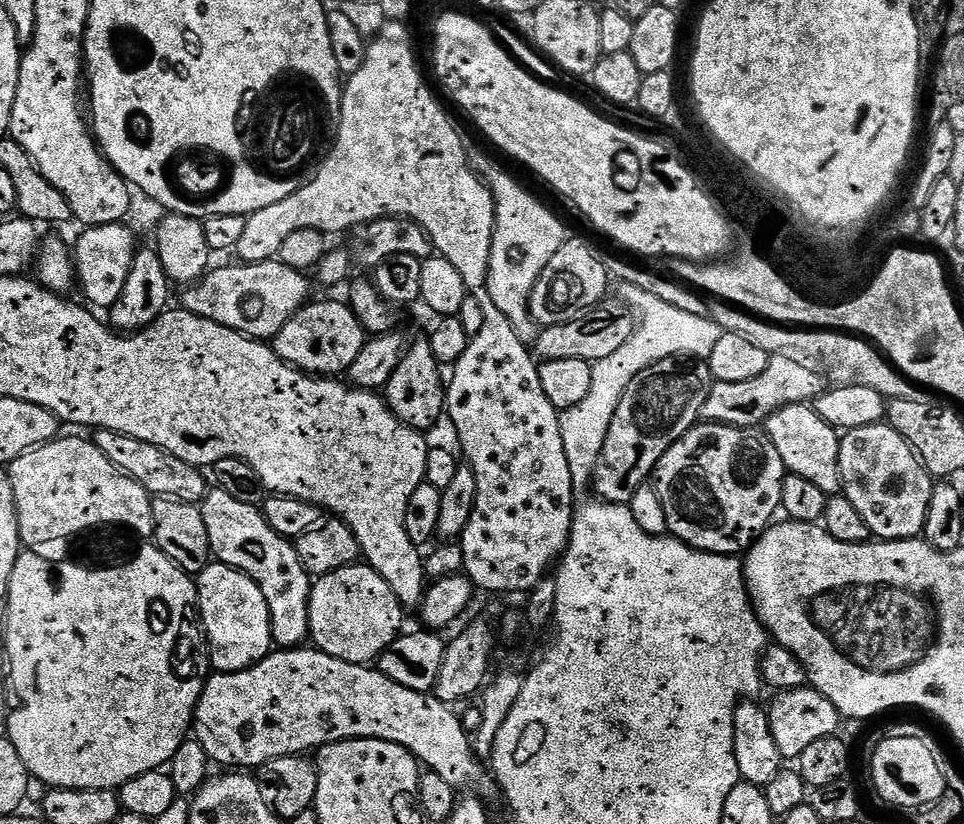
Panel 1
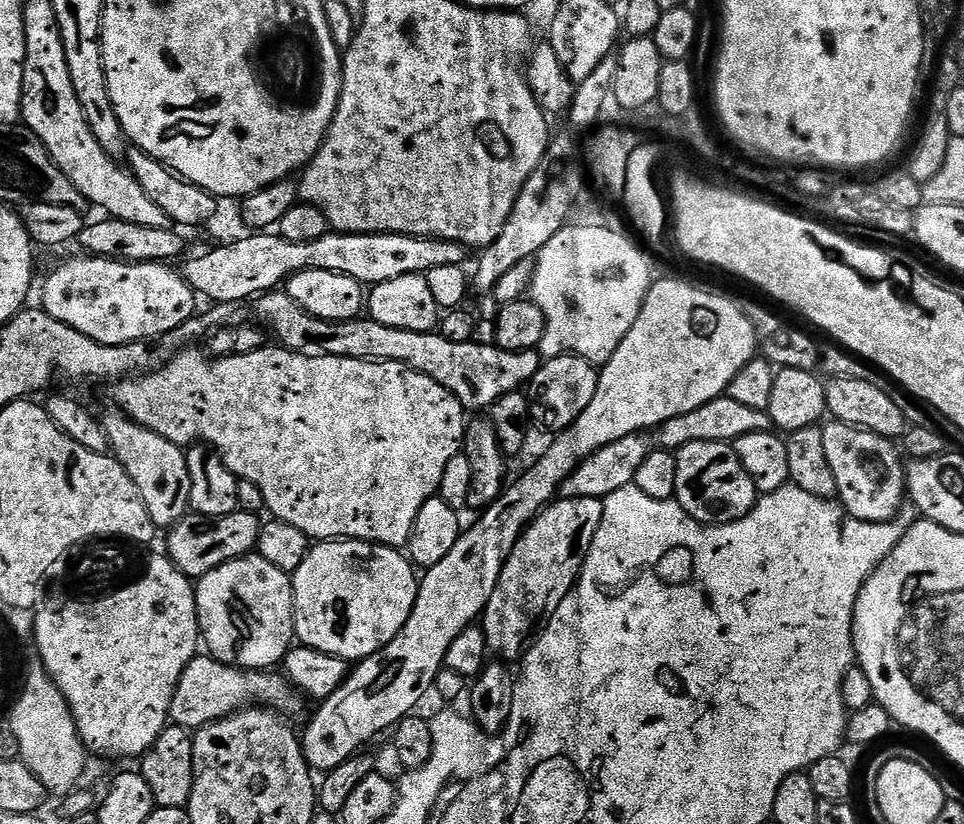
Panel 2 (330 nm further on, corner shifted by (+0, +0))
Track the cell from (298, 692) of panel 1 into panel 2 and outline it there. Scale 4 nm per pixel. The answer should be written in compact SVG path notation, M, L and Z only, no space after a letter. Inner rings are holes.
M198 654L186 666L178 686L174 690L174 698L170 706L170 720L177 728L195 730L232 716L242 708L263 706L281 714L287 713L292 704L294 689L287 679L276 670L249 670L234 668L231 664L223 664L213 660L211 655Z

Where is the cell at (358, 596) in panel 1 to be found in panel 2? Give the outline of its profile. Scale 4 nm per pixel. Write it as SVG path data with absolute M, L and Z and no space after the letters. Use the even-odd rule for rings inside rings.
M330 540L309 547L298 570L291 573L292 613L296 623L295 639L303 647L313 648L339 660L359 662L384 649L406 626L414 610L418 572L411 559L399 548L367 544L365 540Z

